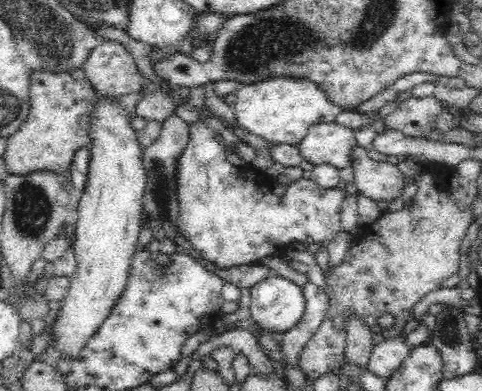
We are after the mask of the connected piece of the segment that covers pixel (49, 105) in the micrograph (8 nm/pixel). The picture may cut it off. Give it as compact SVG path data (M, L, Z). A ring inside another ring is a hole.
M81 68L66 73L34 71L30 84L30 114L18 132L7 137L7 147L3 154L7 174L48 170L69 176L75 152L91 142L87 132L92 100L94 89Z

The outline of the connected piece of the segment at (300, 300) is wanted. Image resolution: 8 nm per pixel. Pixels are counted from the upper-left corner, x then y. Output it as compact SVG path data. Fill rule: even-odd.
M268 275L251 288L253 322L275 336L289 332L304 316L306 301L301 285L286 277Z

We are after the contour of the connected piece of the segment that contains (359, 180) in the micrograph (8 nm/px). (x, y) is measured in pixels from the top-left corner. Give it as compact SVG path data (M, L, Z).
M356 146L351 152L350 164L355 170L357 192L372 200L392 202L402 198L408 181L397 165L370 159L364 147Z

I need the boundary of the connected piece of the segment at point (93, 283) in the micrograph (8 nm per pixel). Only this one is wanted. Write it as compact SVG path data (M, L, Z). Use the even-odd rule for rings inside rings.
M102 102L94 112L92 134L94 144L90 152L88 180L77 206L76 238L72 242L76 270L69 277L68 292L59 302L50 328L50 343L55 342L57 352L67 360L78 356L122 296L136 252L136 238L145 226L142 195L145 194L146 177L136 131L120 108Z

